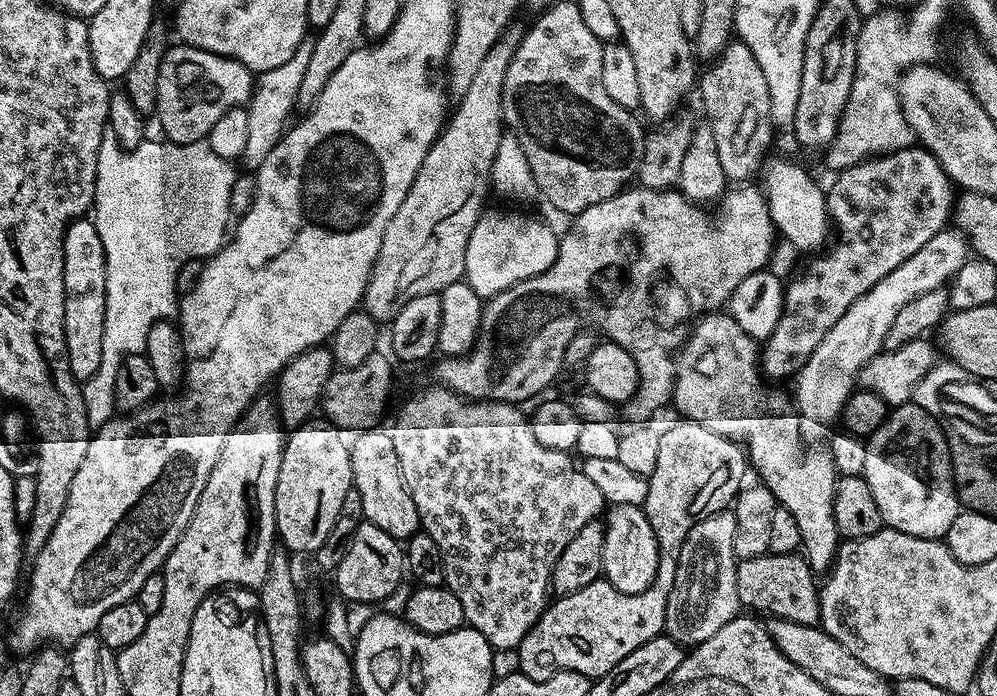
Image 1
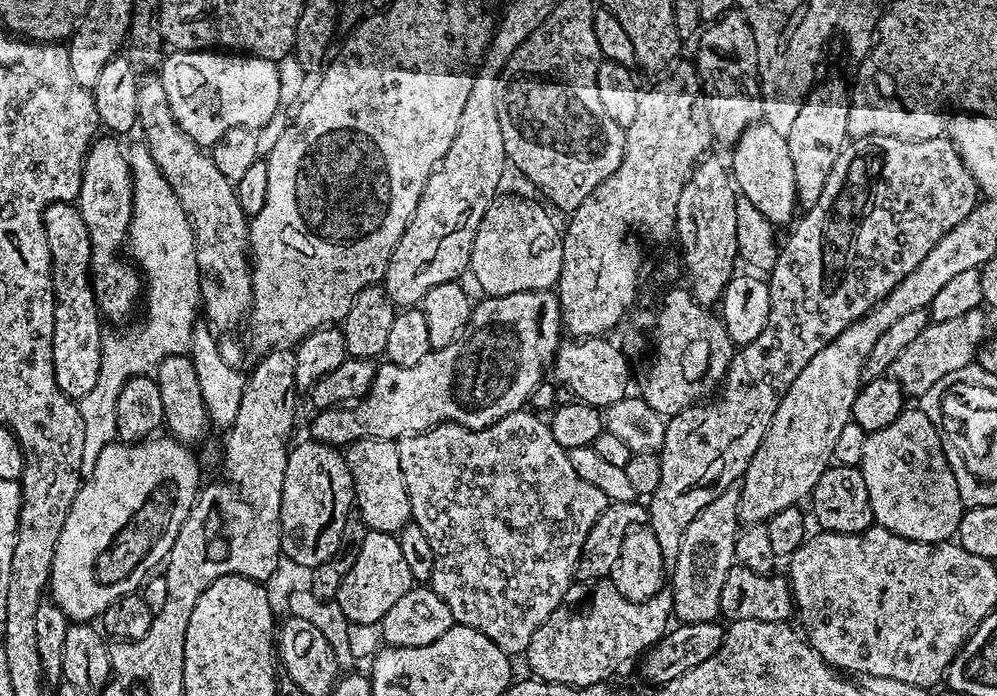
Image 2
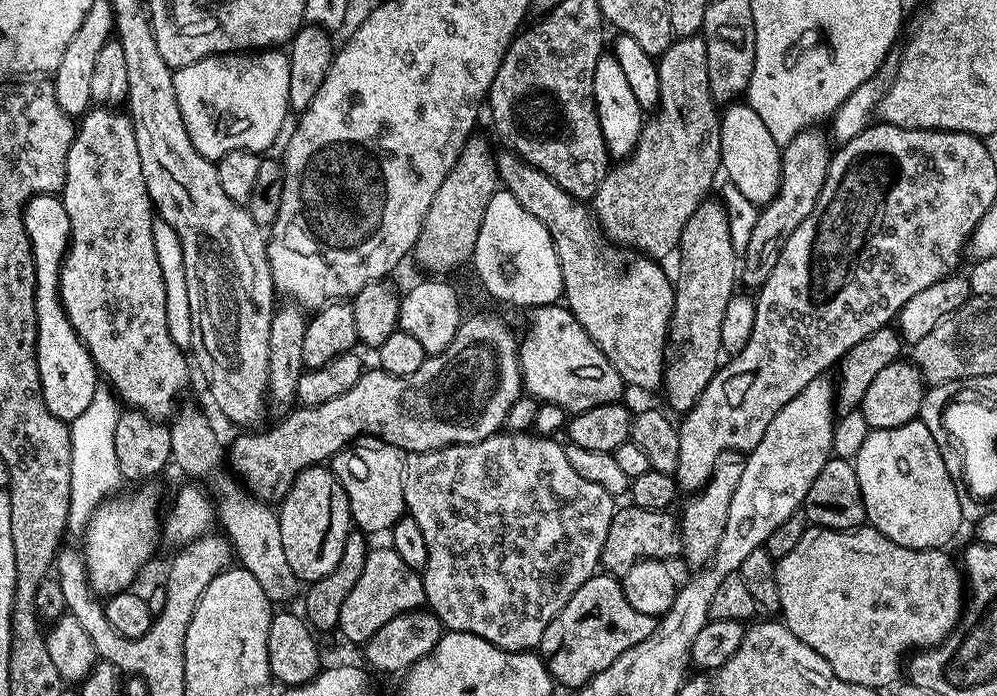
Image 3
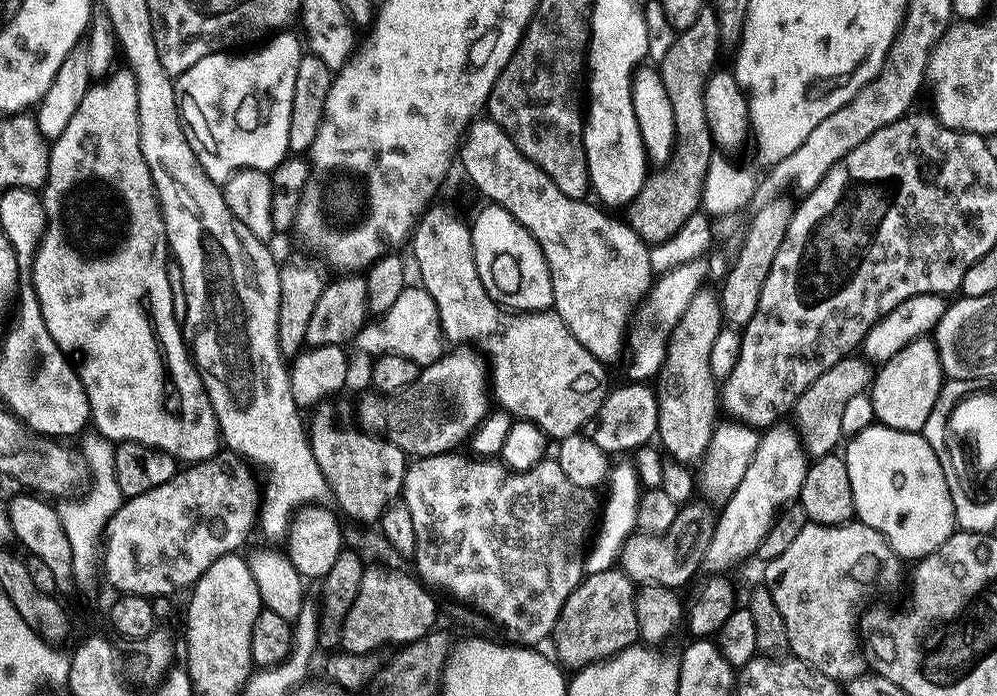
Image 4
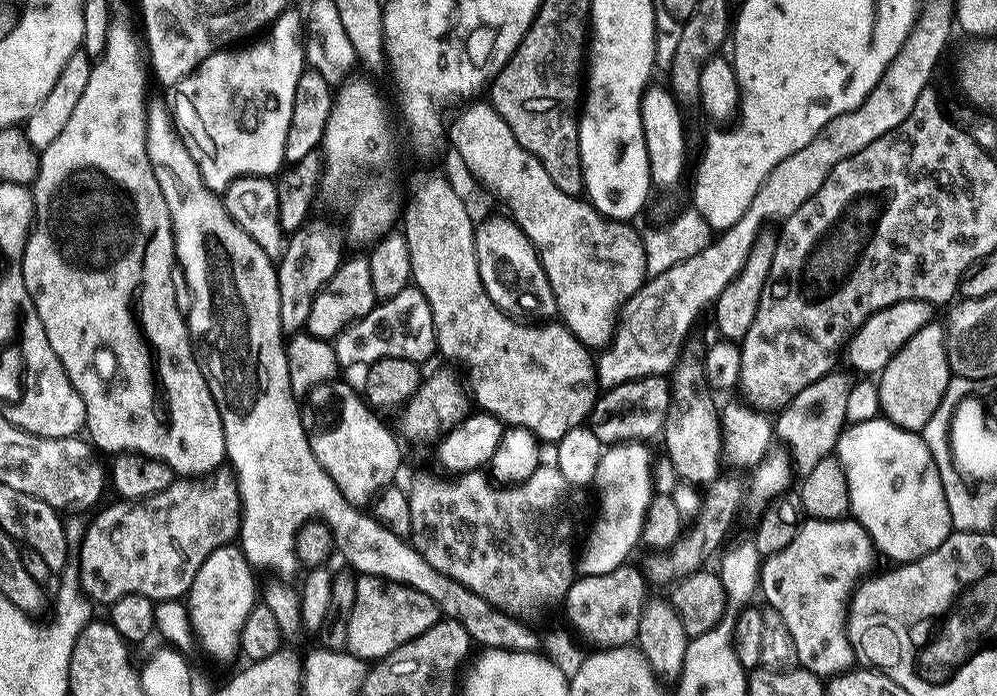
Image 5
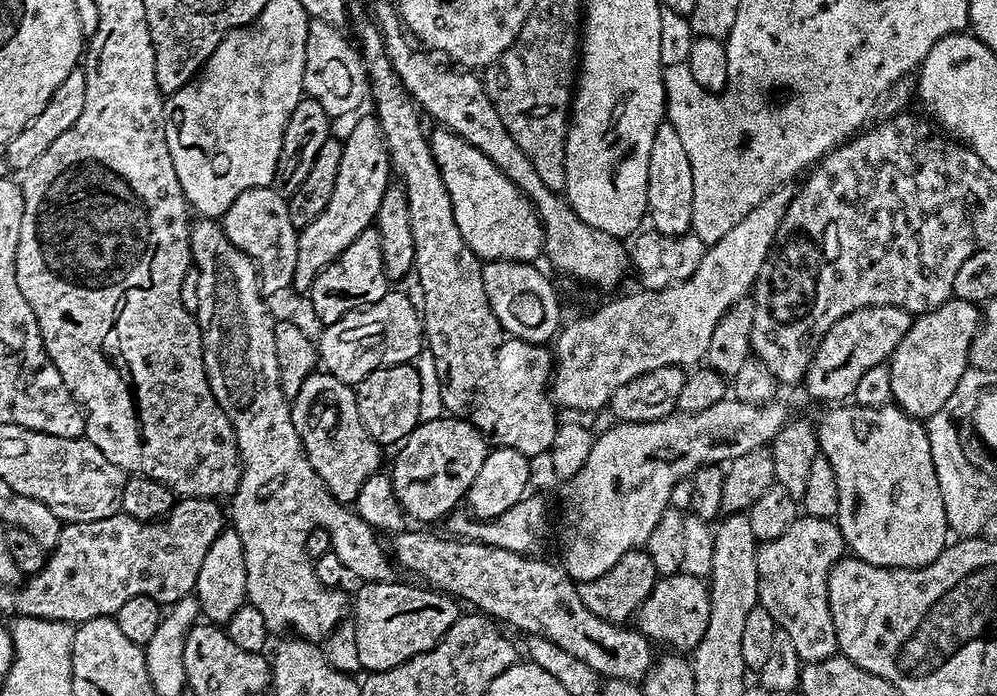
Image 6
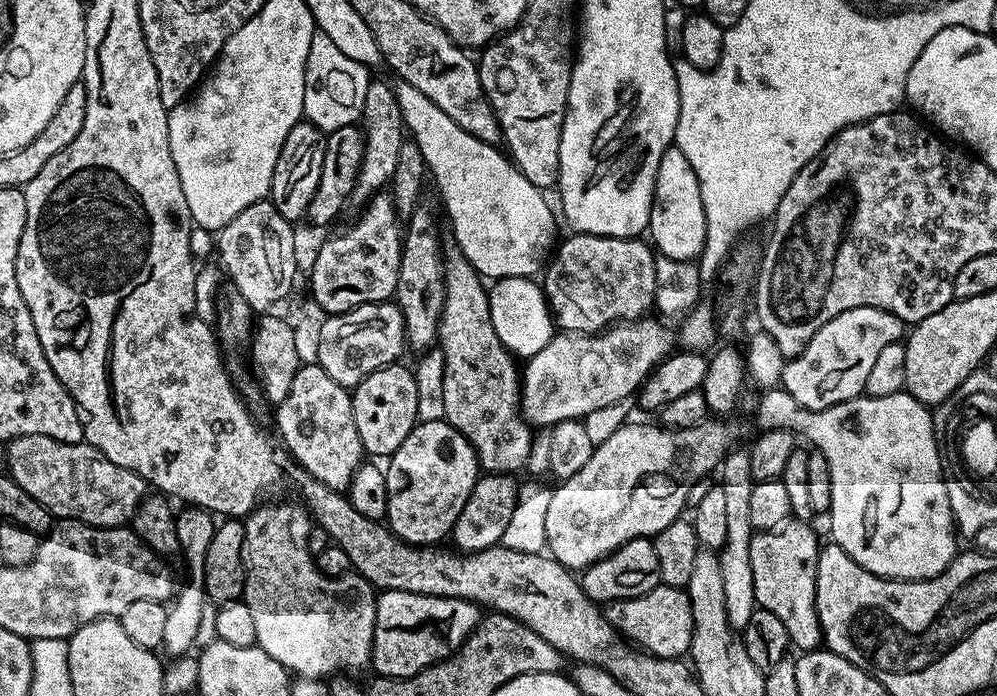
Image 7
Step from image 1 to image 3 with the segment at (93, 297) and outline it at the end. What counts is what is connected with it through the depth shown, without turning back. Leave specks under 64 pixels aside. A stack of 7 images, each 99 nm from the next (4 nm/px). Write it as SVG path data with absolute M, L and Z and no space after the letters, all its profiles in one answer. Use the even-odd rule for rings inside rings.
M56 194L31 196L24 204L24 229L32 247L36 271L36 361L38 362L40 393L50 414L54 414L54 418L71 422L74 418L78 418L78 414L82 414L82 410L86 410L86 406L90 406L90 398L94 398L98 387L98 373L91 354L78 338L74 326L70 326L70 318L62 306L60 297L60 271L64 255L68 253L68 239L70 238L70 217L66 214L63 199Z

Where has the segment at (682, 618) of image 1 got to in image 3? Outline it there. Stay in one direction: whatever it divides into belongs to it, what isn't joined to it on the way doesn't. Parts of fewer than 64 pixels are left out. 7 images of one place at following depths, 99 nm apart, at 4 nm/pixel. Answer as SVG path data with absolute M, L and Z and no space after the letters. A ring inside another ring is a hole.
M727 451L720 455L720 461L714 466L710 478L699 492L687 497L688 505L684 513L679 513L680 541L682 543L682 560L689 564L689 569L699 570L718 548L722 539L722 530L726 530L726 514L730 514L730 498L734 498L734 490L738 490L738 482L742 478L745 457L741 453Z

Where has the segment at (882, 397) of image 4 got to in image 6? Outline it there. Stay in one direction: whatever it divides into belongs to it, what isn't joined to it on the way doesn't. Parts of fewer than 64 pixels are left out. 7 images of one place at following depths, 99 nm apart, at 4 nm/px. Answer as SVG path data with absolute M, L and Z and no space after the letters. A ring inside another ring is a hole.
M955 298L929 312L921 312L913 319L910 330L906 330L902 342L898 342L888 364L895 407L924 422L946 406L946 398L954 394L958 382L970 367L970 342L980 328L981 319L981 309L973 301Z

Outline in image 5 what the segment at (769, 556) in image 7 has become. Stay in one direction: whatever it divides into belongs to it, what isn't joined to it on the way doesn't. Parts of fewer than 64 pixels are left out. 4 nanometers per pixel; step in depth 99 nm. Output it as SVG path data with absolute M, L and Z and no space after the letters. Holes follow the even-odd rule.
M855 518L843 520L805 519L798 534L794 534L794 542L786 546L786 550L778 550L778 554L767 557L760 565L759 591L768 599L767 607L771 611L782 614L782 622L786 622L786 630L790 630L790 638L794 638L794 647L798 650L800 667L821 678L830 678L835 674L849 671L853 667L854 653L848 637L847 603L854 588L844 581L844 572L864 572L872 564L874 545L867 530Z

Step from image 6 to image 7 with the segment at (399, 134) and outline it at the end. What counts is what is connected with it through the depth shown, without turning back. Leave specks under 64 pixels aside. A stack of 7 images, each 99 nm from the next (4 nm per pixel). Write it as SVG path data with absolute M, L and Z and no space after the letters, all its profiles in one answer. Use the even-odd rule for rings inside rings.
M455 246L445 247L442 252L442 263L444 265L444 305L442 306L442 314L440 315L440 326L438 329L438 350L444 355L444 377L442 378L442 392L439 403L442 405L443 419L447 420L450 426L454 426L464 435L470 442L470 446L476 452L476 458L479 467L485 473L505 473L516 474L516 471L523 466L528 460L528 455L532 452L532 433L527 420L520 414L520 389L522 387L522 372L514 361L513 353L505 348L504 344L498 338L498 334L494 334L494 322L490 318L490 306L488 305L489 289L486 287L485 281L480 273L474 270L474 266L470 266L470 262Z

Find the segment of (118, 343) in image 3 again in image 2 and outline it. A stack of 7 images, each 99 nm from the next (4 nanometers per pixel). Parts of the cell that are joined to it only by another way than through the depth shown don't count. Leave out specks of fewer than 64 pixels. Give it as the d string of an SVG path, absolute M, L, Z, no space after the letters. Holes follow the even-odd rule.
M104 134L92 141L84 159L78 197L82 222L86 222L92 247L92 289L96 295L96 305L105 321L126 319L135 308L137 311L142 296L142 277L139 271L127 259L120 260L132 217L132 171L128 169L125 149L120 149L116 140L119 139Z

